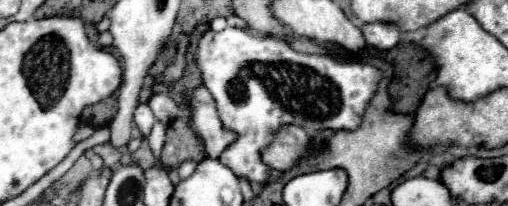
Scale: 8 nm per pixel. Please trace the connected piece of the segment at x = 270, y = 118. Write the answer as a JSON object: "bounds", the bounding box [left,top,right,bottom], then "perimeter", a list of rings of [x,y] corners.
{"bounds":[196,27,382,185],"perimeter":[[[226,27],[224,31],[218,31],[218,33],[206,31],[198,43],[196,63],[202,71],[204,87],[208,87],[216,103],[222,127],[226,131],[238,133],[236,141],[228,145],[220,155],[220,163],[230,167],[236,173],[236,177],[242,177],[250,183],[262,183],[262,185],[268,183],[270,167],[260,159],[260,153],[268,143],[272,143],[272,135],[276,135],[276,131],[282,125],[300,125],[310,129],[310,133],[324,131],[324,129],[356,131],[382,79],[382,69],[370,63],[338,61],[330,55],[300,53],[284,39],[278,39],[272,35],[254,35],[238,27]]]}

